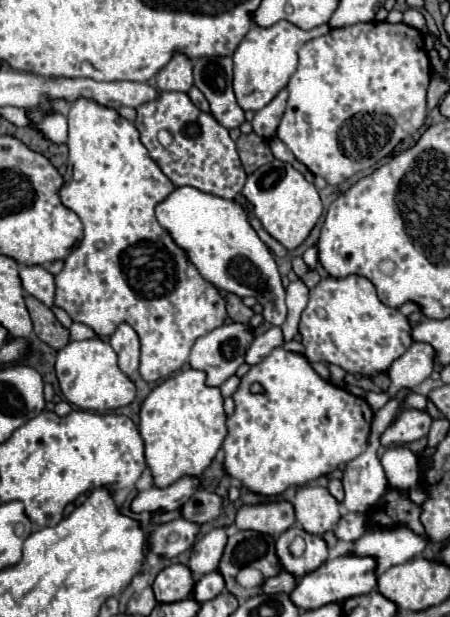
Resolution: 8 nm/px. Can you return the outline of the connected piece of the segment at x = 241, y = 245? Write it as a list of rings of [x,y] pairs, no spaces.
[[[182,186],[156,206],[156,218],[170,232],[174,242],[188,252],[190,262],[210,284],[240,298],[254,296],[262,306],[264,320],[272,326],[280,326],[286,320],[286,290],[278,266],[268,246],[248,224],[248,216],[240,204],[200,192],[192,186]]]

